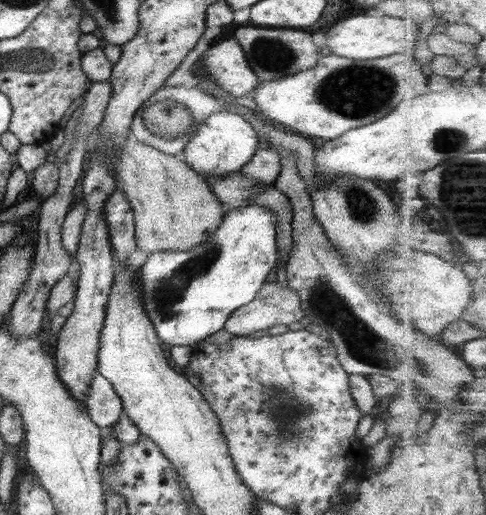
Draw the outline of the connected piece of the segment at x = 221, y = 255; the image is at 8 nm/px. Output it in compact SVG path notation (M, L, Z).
M250 205L226 210L214 234L199 245L185 251L158 251L149 254L146 263L138 267L134 275L137 276L135 282L143 309L161 342L190 347L224 329L227 318L237 308L246 306L256 298L270 270L277 267L278 263L277 214L268 207Z

